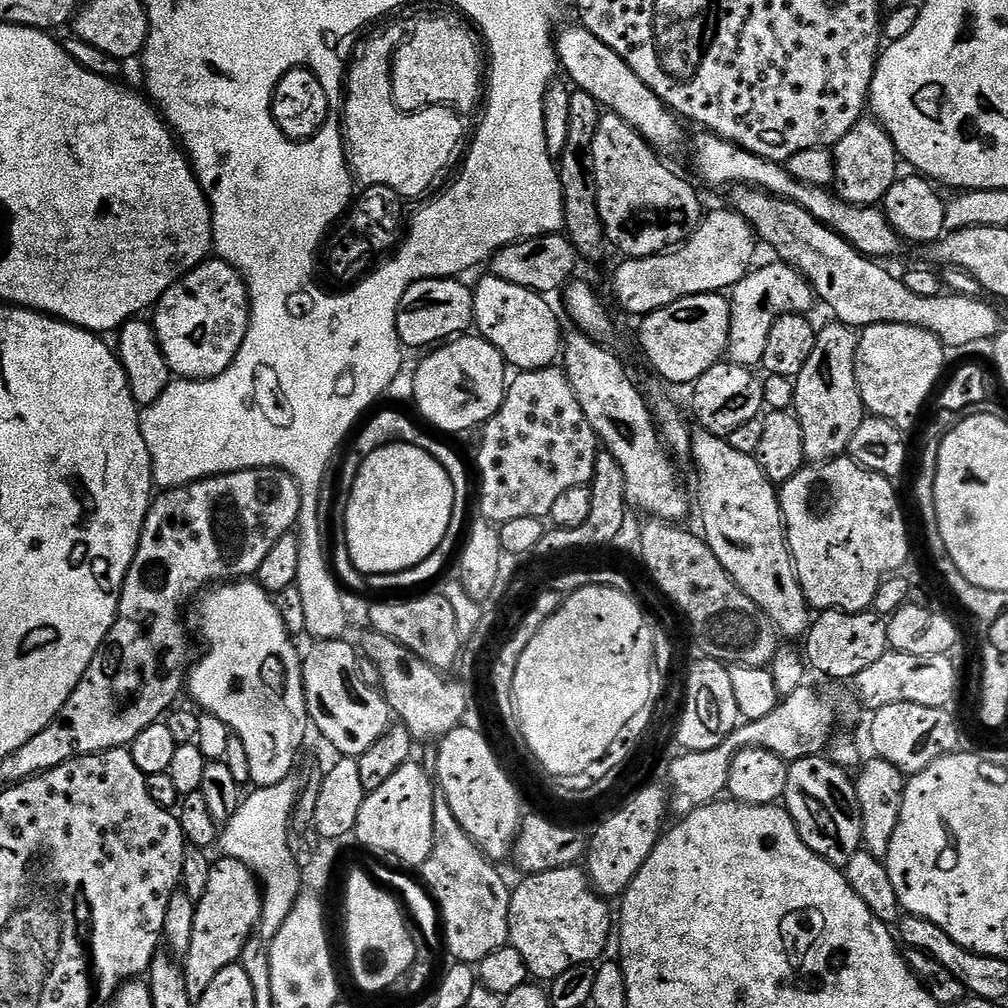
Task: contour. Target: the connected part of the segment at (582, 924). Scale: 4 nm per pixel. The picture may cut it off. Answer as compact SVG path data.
M569 866L566 868L555 868L549 872L525 875L523 877L524 881L513 890L512 896L510 895L510 899L508 900L508 938L511 947L515 948L516 953L522 958L522 962L528 968L529 973L533 977L537 976L537 978L535 977L537 981L544 980L540 982L551 982L553 978L566 970L591 965L591 960L603 950L604 943L608 940L608 908L604 905L607 903L592 891L591 885L588 883L587 875L581 869L579 872L578 869L579 867Z

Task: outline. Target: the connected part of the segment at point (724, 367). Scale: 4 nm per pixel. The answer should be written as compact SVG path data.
M721 362L706 370L706 374L702 374L702 378L698 378L690 388L692 412L697 420L695 423L710 434L726 438L738 430L742 422L757 419L765 407L765 401L764 385L759 379L756 381L756 374L753 369L731 362Z

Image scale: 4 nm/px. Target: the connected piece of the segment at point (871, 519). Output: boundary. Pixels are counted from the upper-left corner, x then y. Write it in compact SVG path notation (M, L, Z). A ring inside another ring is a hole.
M847 455L839 456L837 460L828 460L825 464L809 463L800 468L798 474L779 485L780 514L784 518L784 530L788 537L788 552L792 556L792 565L800 583L800 589L808 602L809 609L820 612L862 612L873 607L875 594L879 586L889 574L899 573L900 567L908 560L908 528L904 525L904 512L900 509L900 500L896 497L896 488L889 477L866 470L858 466Z

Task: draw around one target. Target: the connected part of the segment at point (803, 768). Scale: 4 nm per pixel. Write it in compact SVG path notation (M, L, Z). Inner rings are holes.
M823 755L791 761L782 797L782 807L796 823L801 842L815 856L837 866L847 866L852 855L862 848L859 819L854 818L849 801L847 804L843 794L836 789L844 776L845 773Z

